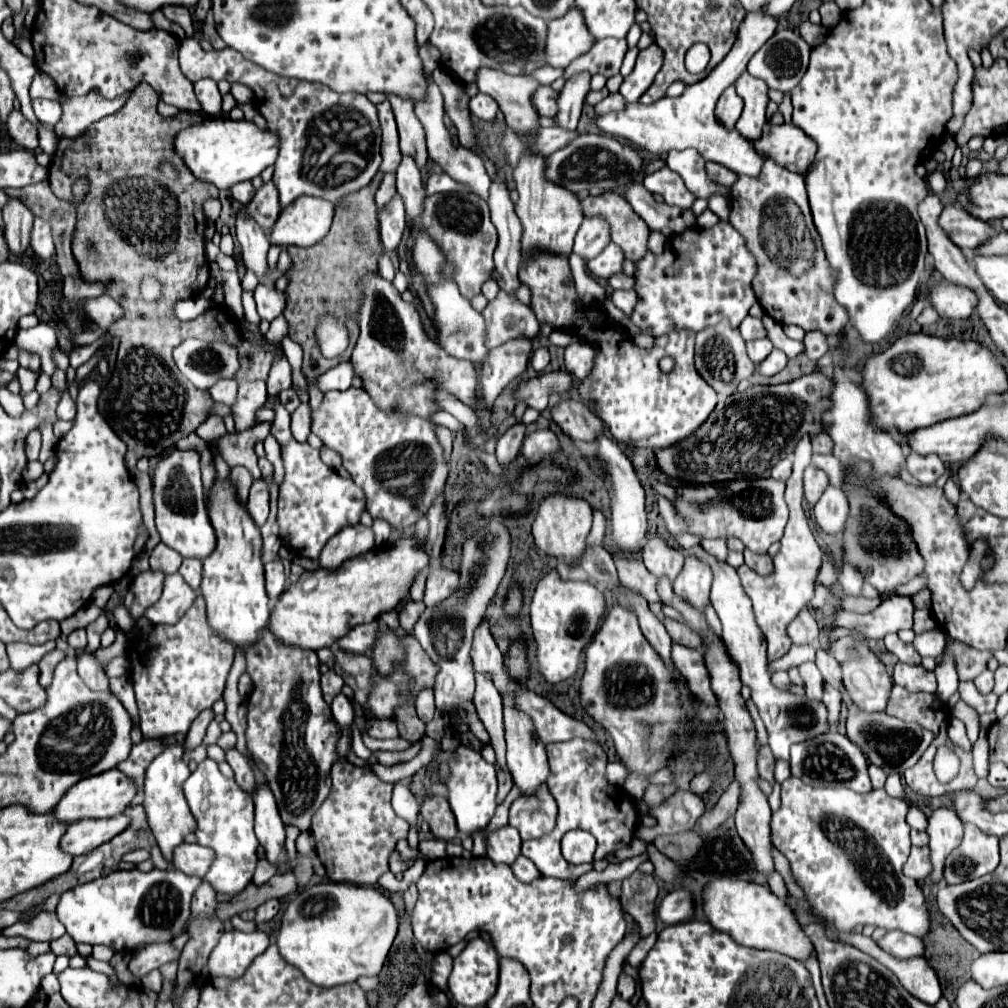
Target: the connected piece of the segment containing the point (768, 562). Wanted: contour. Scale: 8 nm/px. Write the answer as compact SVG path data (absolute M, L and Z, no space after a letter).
M744 549L744 557L746 557L746 565L750 569L754 569L756 573L762 573L762 575L772 573L772 559L770 559L770 555L756 555L756 553Z

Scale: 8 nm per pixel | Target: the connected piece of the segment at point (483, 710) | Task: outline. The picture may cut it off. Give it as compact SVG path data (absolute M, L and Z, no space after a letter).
M474 673L476 675L476 695L474 695L474 707L484 723L490 745L496 753L496 769L510 773L506 765L506 741L504 741L504 727L502 727L502 699L500 693L492 681L490 673Z

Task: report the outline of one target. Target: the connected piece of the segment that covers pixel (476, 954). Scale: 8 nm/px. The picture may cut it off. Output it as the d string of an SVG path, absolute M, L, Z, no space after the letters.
M472 939L454 959L448 989L460 1005L482 1007L496 993L498 953L484 939Z

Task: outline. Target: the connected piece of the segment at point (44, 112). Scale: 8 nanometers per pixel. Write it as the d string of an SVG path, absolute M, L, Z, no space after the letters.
M34 99L32 101L32 107L34 107L34 113L40 121L44 123L50 123L50 125L56 125L60 115L62 115L62 109L60 109L60 103L58 101L48 101L48 99Z

